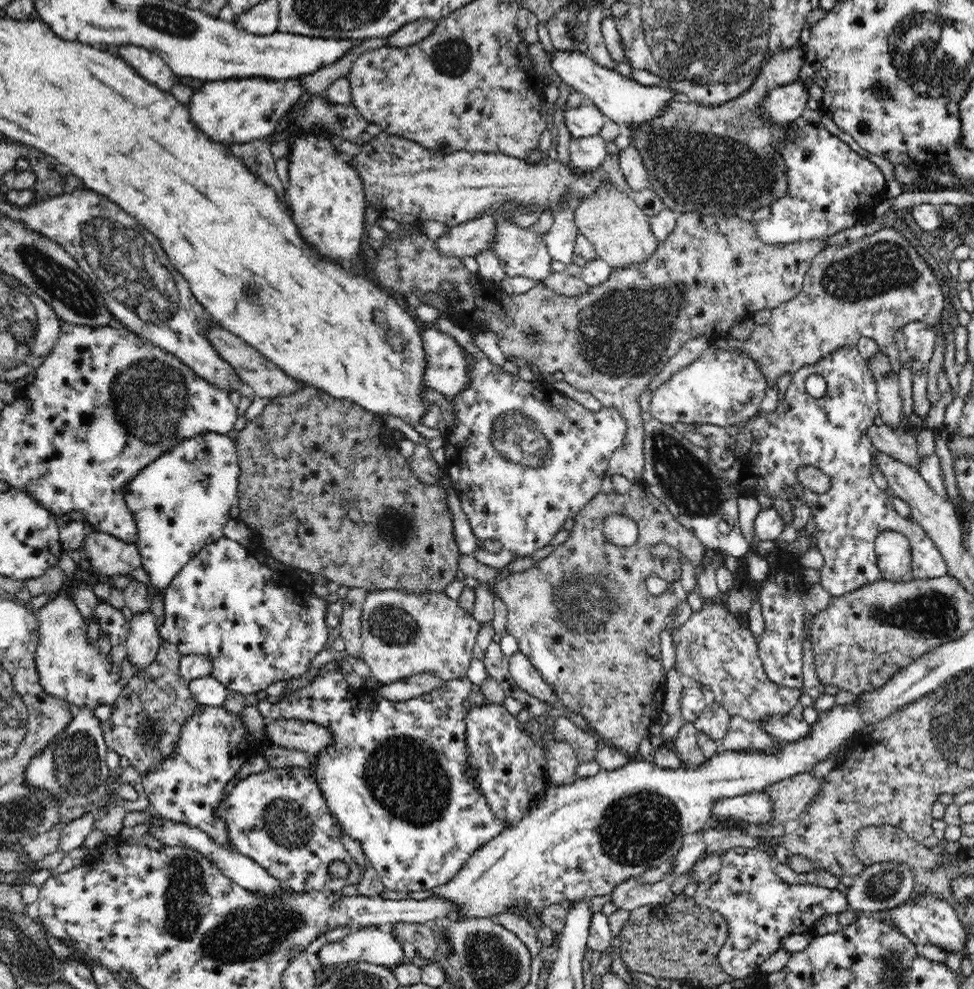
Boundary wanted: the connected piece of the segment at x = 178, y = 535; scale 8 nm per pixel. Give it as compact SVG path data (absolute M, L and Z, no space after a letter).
M204 433L181 439L121 488L137 524L134 544L152 583L151 595L155 590L164 594L180 569L208 544L224 537L230 507L237 502L239 476L235 441L225 434Z

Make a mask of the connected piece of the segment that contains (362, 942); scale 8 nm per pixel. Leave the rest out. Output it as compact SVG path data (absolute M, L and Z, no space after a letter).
M380 927L360 928L339 941L319 948L318 970L350 961L394 967L405 962L406 958L402 945L394 939L392 931Z

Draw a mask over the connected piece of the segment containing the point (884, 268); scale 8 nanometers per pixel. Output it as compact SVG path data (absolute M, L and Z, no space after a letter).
M893 227L881 228L874 234L863 236L846 246L828 245L812 259L803 281L802 290L788 302L771 309L770 321L762 326L756 325L747 340L736 339L730 332L722 339L712 340L712 344L722 350L735 349L750 354L751 359L763 371L767 386L772 386L783 374L795 373L807 364L818 362L841 346L856 345L862 337L876 341L880 352L889 358L892 371L898 375L900 359L894 339L896 332L914 320L922 320L940 330L940 318L944 308L942 288L926 261Z

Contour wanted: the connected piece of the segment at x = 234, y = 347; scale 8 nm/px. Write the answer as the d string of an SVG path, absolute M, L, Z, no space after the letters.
M218 324L208 326L206 335L208 335L206 339L210 339L210 343L216 349L216 353L234 367L236 374L246 384L247 390L255 396L270 400L280 395L293 394L294 391L298 391L303 387L302 383L296 382L296 379L289 377L277 364L266 358L258 349L250 346L239 336L232 334L222 326Z

